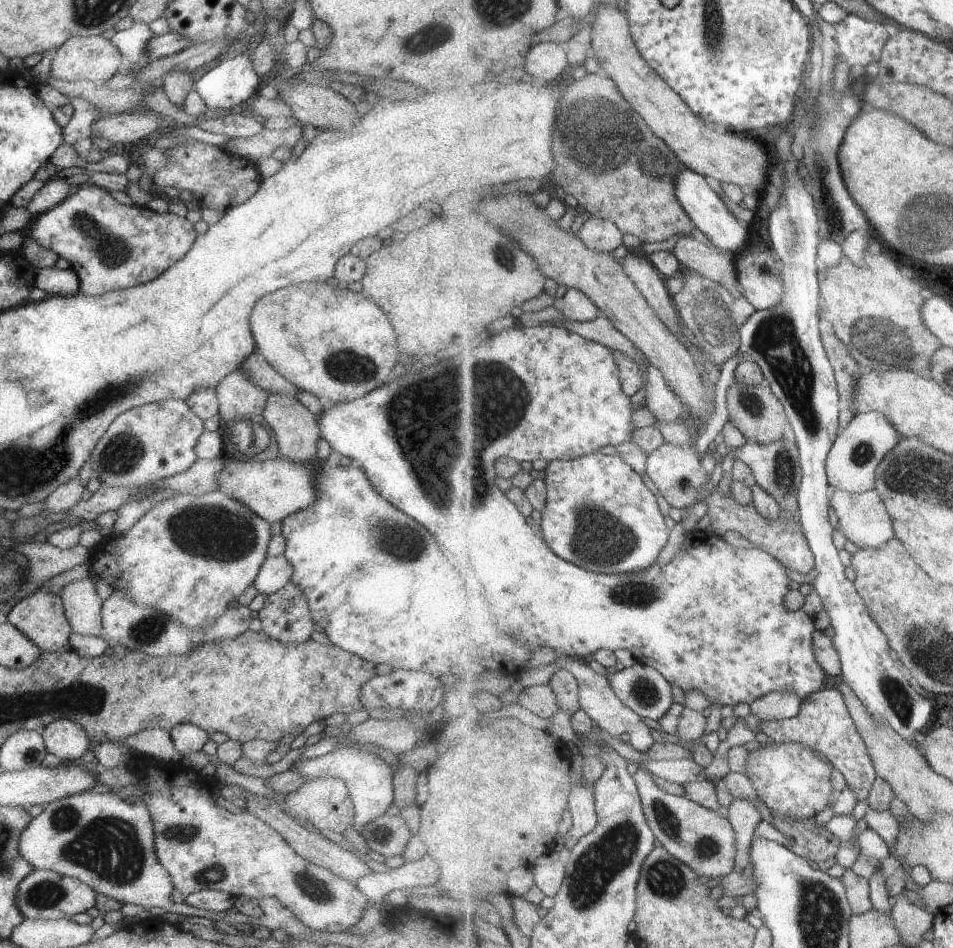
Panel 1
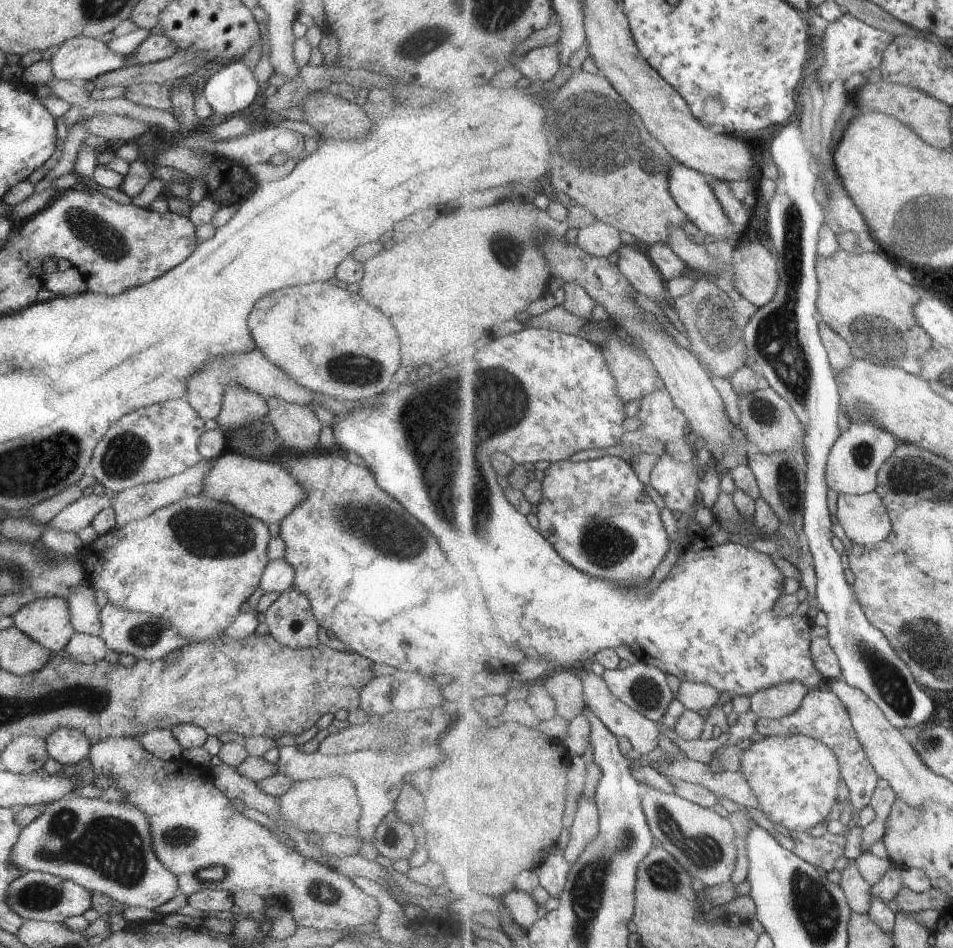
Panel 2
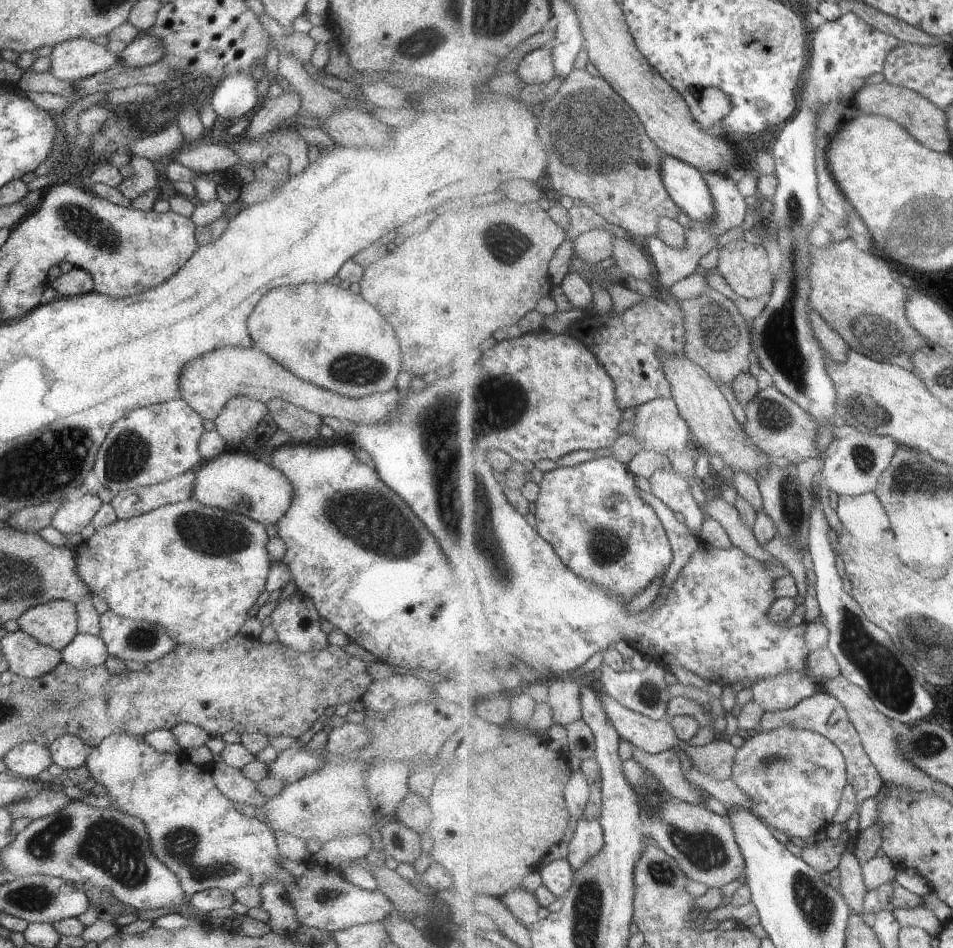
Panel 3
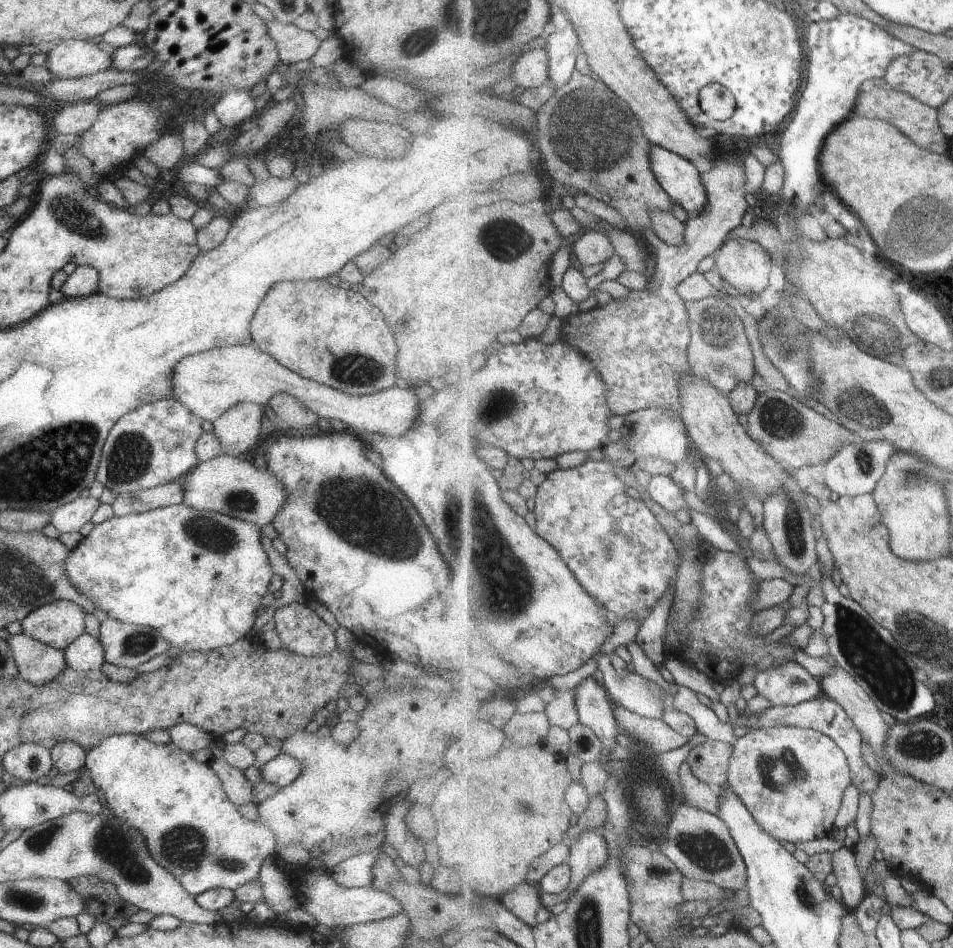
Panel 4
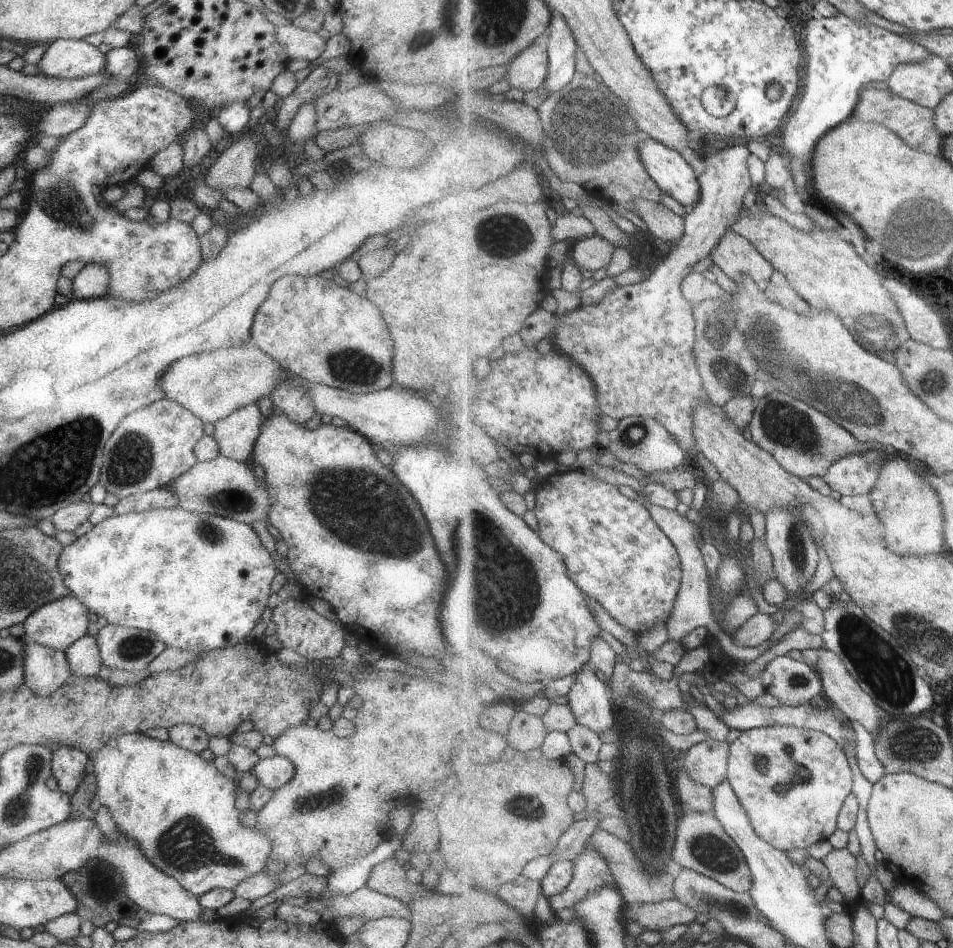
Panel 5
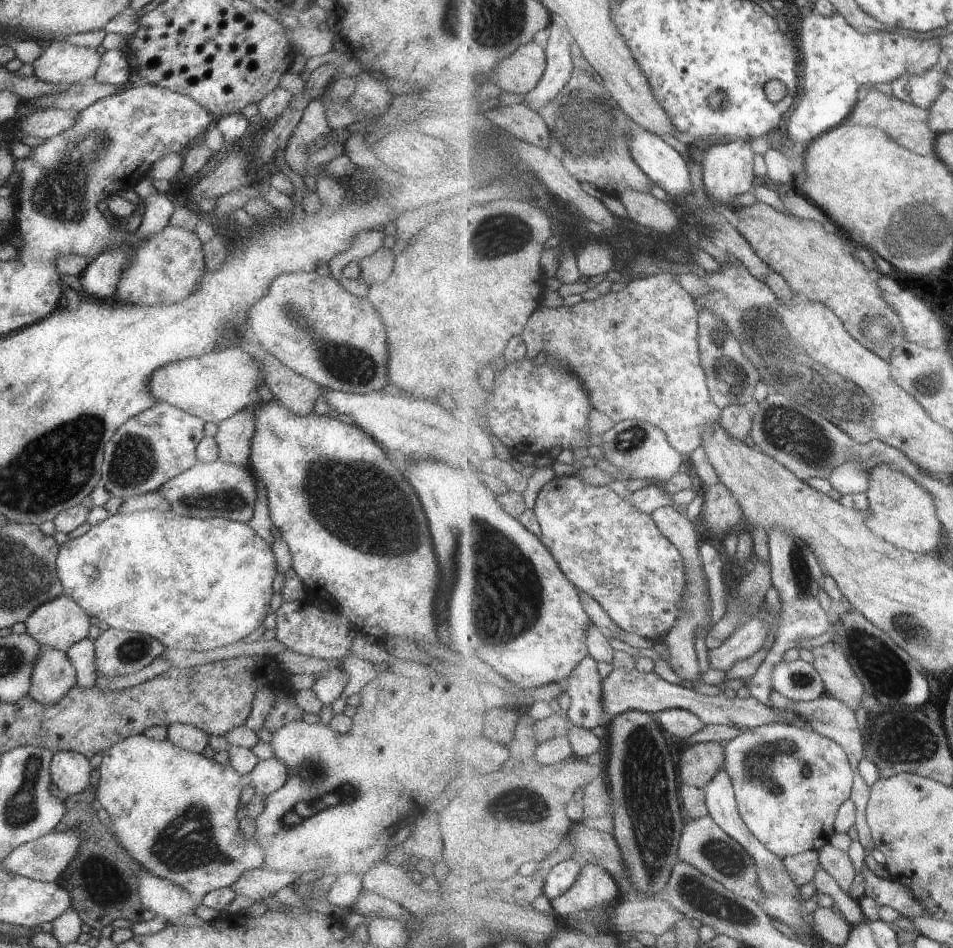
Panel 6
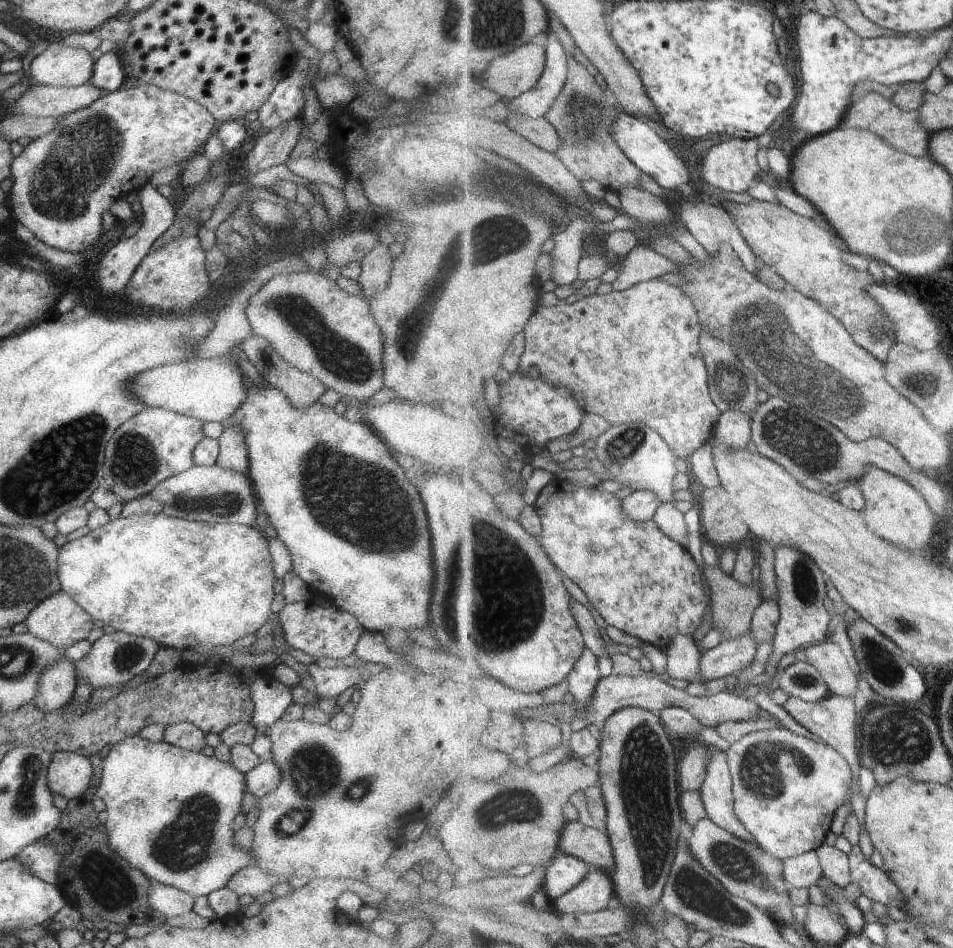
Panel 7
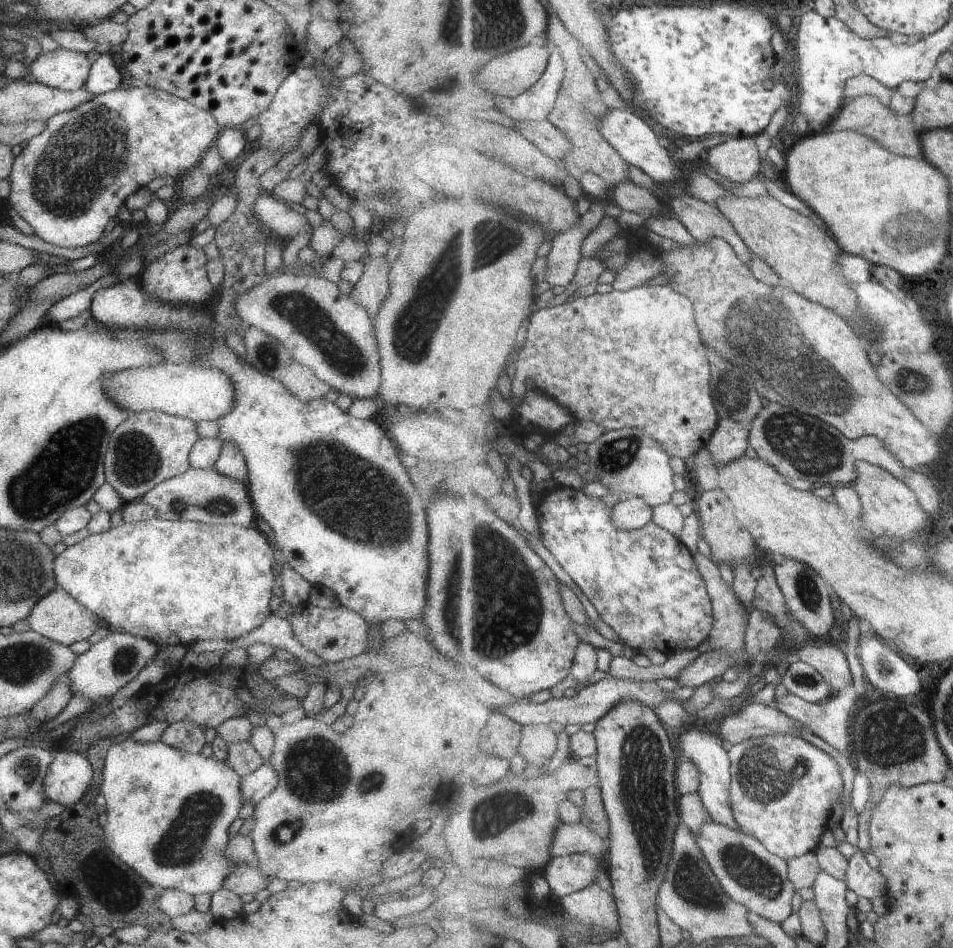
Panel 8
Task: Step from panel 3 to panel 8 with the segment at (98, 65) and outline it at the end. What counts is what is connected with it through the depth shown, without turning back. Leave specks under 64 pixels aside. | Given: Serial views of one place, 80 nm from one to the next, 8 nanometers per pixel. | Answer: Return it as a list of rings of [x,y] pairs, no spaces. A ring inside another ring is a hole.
[[[57,47],[55,50],[40,55],[37,54],[29,66],[32,82],[64,91],[74,91],[81,87],[87,78],[89,69],[90,65],[84,52],[68,51],[63,47]]]

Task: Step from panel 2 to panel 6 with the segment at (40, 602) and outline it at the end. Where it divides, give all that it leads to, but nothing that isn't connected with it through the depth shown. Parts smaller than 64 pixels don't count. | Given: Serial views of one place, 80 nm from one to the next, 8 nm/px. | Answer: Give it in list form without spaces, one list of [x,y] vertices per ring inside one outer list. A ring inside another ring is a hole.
[[[59,595],[41,603],[24,620],[26,633],[43,647],[65,652],[69,646],[88,635],[93,620],[66,595]]]

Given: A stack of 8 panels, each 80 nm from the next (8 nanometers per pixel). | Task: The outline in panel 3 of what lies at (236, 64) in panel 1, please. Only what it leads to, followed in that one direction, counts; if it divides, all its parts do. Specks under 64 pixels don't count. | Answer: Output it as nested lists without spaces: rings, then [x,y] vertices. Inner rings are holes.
[[[239,72],[225,75],[208,100],[211,101],[210,106],[216,113],[217,119],[223,122],[243,117],[260,104],[255,93],[255,82],[251,76]]]

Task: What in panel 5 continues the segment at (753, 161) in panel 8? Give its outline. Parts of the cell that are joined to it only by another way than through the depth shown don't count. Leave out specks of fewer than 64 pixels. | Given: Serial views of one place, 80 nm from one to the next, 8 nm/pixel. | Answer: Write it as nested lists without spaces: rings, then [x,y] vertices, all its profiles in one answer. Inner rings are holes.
[[[747,145],[725,147],[708,155],[705,160],[706,170],[699,176],[702,188],[702,200],[693,206],[685,215],[686,232],[682,239],[675,244],[675,250],[665,259],[659,268],[634,285],[625,285],[608,290],[599,302],[592,305],[580,305],[574,309],[556,313],[555,311],[539,310],[528,316],[519,334],[525,348],[535,349],[541,340],[550,338],[557,351],[577,358],[589,374],[593,374],[596,386],[599,388],[601,410],[618,421],[627,417],[651,417],[658,420],[684,448],[689,456],[697,449],[698,442],[694,437],[693,413],[702,401],[709,401],[709,395],[704,387],[704,379],[696,365],[694,346],[696,344],[696,319],[694,305],[681,294],[681,282],[692,271],[693,264],[710,256],[711,251],[725,236],[727,229],[739,218],[744,208],[743,198],[747,192],[755,189],[750,177],[748,165],[749,152]]]

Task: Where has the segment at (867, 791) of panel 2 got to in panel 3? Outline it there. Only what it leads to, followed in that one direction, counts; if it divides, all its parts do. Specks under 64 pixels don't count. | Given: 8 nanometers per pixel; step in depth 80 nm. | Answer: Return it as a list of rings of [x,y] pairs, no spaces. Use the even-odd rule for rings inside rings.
[[[822,689],[793,708],[764,713],[756,727],[756,731],[764,733],[765,731],[772,731],[780,727],[818,732],[829,738],[831,742],[836,743],[839,750],[845,755],[848,765],[847,782],[853,786],[857,793],[857,810],[855,810],[855,814],[849,818],[849,822],[844,826],[844,829],[849,832],[847,844],[850,843],[851,839],[854,839],[858,833],[857,812],[861,802],[867,800],[867,798],[875,799],[884,788],[886,782],[880,775],[880,771],[873,764],[872,759],[869,758],[859,731],[852,723],[848,710],[838,698],[835,698],[835,695],[829,694]]]

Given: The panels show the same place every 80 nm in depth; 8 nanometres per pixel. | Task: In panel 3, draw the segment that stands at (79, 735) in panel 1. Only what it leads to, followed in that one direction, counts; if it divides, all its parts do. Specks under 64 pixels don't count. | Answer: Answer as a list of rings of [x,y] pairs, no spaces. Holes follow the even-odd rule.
[[[61,734],[57,736],[48,746],[49,758],[53,764],[60,766],[65,772],[75,776],[75,771],[82,768],[90,752],[90,747],[81,741],[81,738],[73,734]]]

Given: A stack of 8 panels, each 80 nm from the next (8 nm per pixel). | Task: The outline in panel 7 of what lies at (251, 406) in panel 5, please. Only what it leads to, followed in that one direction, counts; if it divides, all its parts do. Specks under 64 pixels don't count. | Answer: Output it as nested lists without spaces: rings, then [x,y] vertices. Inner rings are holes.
[[[228,421],[223,422],[222,433],[217,440],[218,457],[214,464],[245,475],[248,467],[248,452],[242,430]]]

